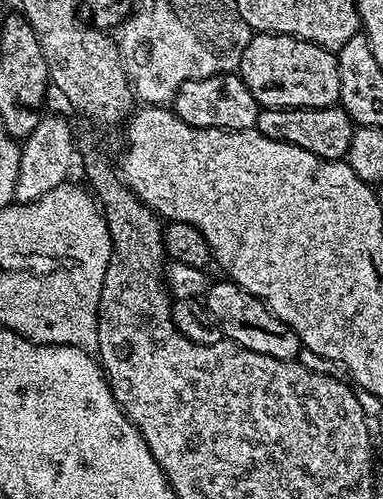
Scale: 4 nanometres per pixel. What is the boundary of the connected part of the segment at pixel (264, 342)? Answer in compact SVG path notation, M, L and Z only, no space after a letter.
M222 278L219 284L218 281L211 283L204 299L206 309L212 314L212 318L216 318L225 339L244 346L244 350L256 350L256 354L268 354L281 360L297 360L298 352L303 347L292 326L280 322L280 318L272 314L270 307L260 298L248 294L248 290Z

